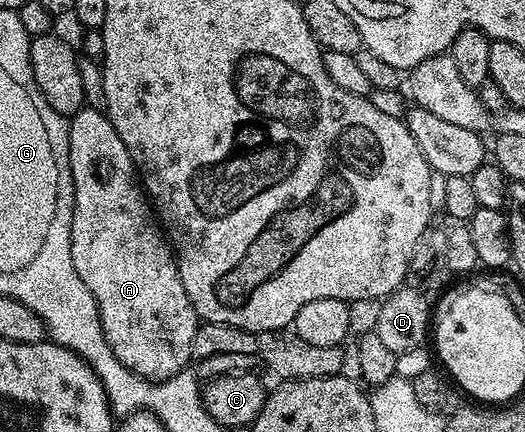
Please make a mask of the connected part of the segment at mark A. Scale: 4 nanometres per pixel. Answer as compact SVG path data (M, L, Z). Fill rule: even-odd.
M83 108L77 114L68 119L69 127L69 163L71 164L71 176L73 177L73 215L71 216L71 264L75 264L75 272L79 272L79 280L87 284L87 292L95 296L95 304L99 308L99 320L105 333L107 344L111 352L129 370L134 370L139 377L150 380L164 380L182 373L190 365L191 340L195 336L199 319L191 300L187 296L187 288L183 288L183 280L177 271L177 260L159 225L155 211L135 173L135 167L123 140L119 140L119 132L111 124L109 115L104 110Z

